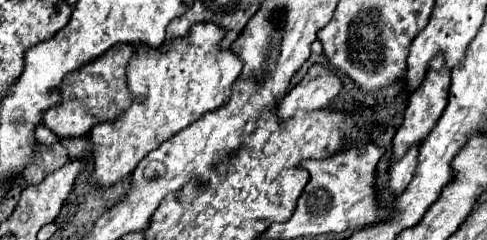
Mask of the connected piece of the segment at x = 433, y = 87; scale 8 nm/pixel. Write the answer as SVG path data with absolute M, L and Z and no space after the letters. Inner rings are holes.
M436 55L430 65L428 65L428 71L426 71L426 77L422 81L422 85L418 89L414 89L410 93L410 103L406 107L406 113L404 113L404 121L400 125L400 129L396 131L394 135L394 141L392 141L392 161L398 161L402 159L402 155L408 151L410 145L414 143L422 143L428 133L432 131L432 127L436 125L436 121L440 119L444 107L446 107L446 99L448 99L448 89L450 89L450 69L446 67L442 55Z

